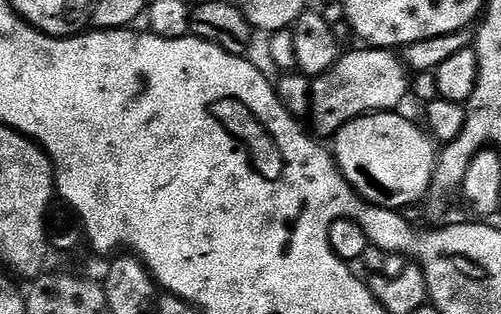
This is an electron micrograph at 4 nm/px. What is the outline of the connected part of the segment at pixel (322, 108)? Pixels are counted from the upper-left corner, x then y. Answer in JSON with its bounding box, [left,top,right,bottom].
[310,46,410,138]

